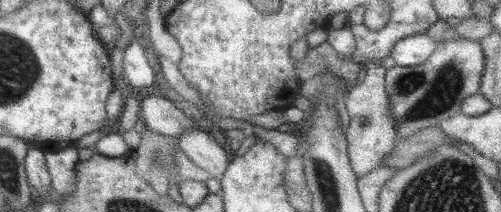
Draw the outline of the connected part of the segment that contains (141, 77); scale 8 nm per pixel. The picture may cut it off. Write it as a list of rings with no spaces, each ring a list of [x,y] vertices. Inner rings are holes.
[[[134,40],[126,47],[123,58],[123,78],[135,89],[135,91],[144,86],[152,86],[156,83],[154,79],[154,68],[150,66],[146,58],[145,48],[140,40]]]

